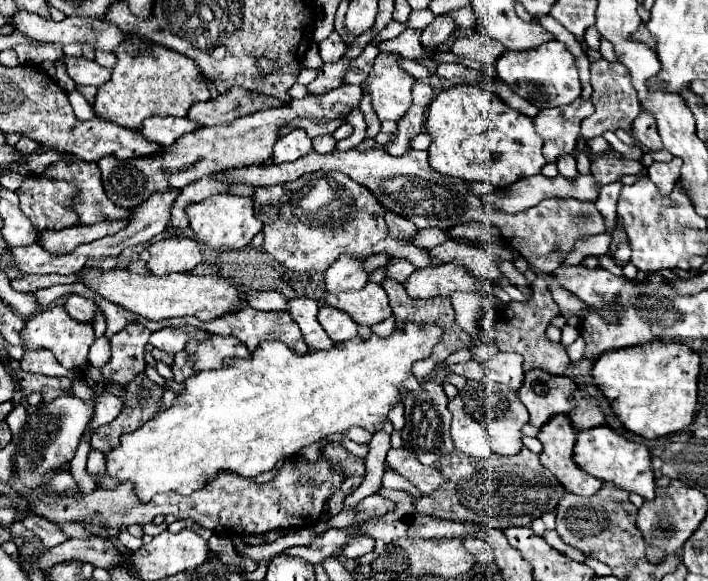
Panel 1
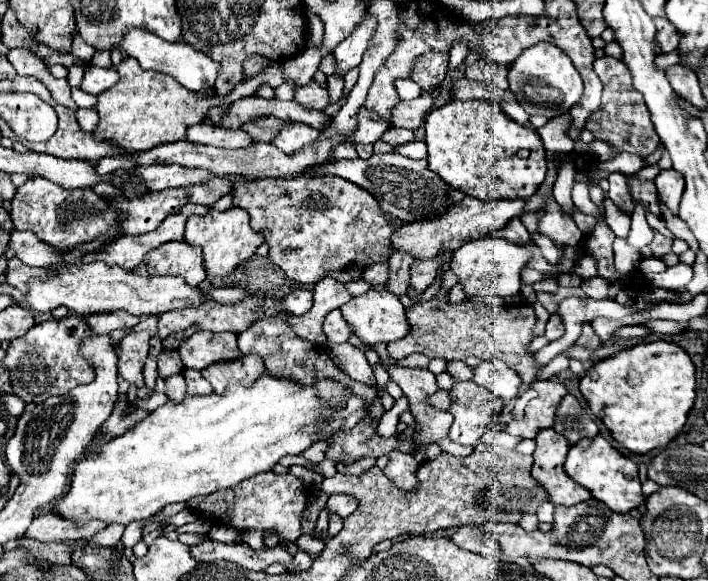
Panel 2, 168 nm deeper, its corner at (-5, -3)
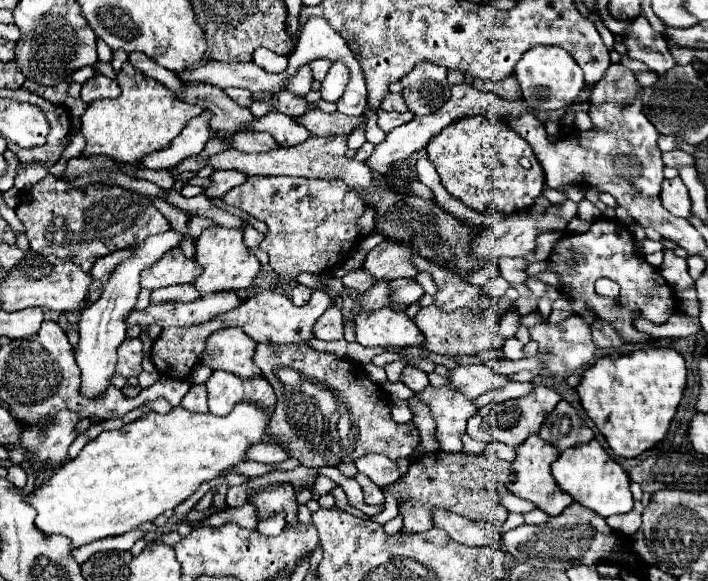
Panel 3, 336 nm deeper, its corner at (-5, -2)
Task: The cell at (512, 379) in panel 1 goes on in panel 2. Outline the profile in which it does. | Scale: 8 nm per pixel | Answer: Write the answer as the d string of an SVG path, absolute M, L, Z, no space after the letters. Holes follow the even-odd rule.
M490 360L480 362L480 366L474 368L474 378L478 386L488 388L492 394L496 394L502 400L512 400L518 396L522 378L508 368L502 360Z

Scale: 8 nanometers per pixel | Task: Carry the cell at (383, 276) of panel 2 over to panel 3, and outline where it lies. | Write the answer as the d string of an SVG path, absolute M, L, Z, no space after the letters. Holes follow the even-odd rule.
M356 269L356 271L350 271L342 277L342 285L346 289L354 289L358 293L364 293L368 291L376 281L372 279L372 275L368 275L364 269Z

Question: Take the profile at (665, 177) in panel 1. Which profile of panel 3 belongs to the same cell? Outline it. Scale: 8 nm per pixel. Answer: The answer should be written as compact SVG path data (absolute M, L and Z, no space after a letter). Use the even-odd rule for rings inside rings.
M680 177L664 179L662 193L660 193L662 205L676 217L688 219L692 215L692 201L688 195L688 189Z

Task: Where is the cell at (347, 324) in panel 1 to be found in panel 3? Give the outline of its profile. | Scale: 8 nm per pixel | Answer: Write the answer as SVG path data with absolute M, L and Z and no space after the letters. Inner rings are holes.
M330 307L330 309L318 319L318 323L314 323L312 331L314 331L314 337L316 337L316 339L324 339L324 341L342 339L342 337L344 337L344 321L342 321L342 311L340 311L340 307Z

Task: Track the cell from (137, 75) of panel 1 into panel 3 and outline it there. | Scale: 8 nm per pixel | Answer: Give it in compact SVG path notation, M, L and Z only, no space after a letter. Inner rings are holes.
M124 63L116 81L122 89L122 95L118 99L100 99L98 103L88 105L86 113L80 117L80 133L86 139L82 157L104 155L116 165L138 167L146 155L168 149L172 139L180 135L188 121L202 113L198 105L188 105L174 99L170 89L166 89L156 79L136 71L130 63Z

